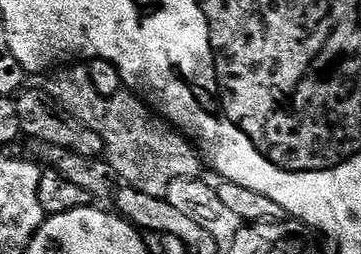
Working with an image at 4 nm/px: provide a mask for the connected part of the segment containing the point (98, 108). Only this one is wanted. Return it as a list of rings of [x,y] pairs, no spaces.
[[[69,66],[58,67],[52,73],[54,76],[43,84],[44,91],[64,112],[99,134],[104,159],[113,167],[122,185],[143,190],[143,194],[164,197],[167,186],[171,186],[175,178],[202,175],[203,160],[198,149],[152,111],[144,100],[125,90],[114,96],[99,94],[99,90],[91,86],[88,67],[65,67]]]

